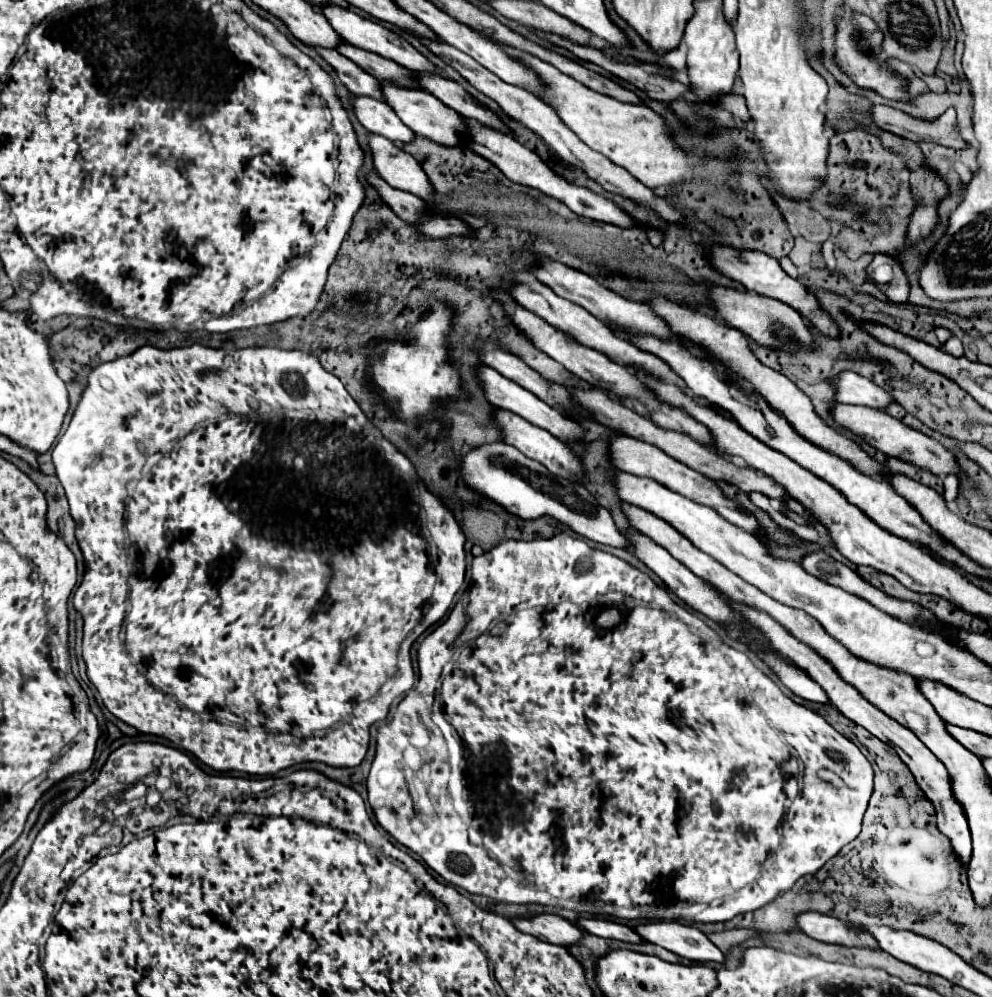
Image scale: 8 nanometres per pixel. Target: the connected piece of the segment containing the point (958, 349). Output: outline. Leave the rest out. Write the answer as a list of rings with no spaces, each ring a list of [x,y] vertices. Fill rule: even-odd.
[[[950,336],[950,338],[942,344],[942,348],[944,348],[948,354],[952,354],[952,356],[962,356],[962,342],[960,342],[958,336]]]

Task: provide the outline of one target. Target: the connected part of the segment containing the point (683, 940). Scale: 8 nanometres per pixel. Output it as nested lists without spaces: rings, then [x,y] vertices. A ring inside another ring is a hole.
[[[656,922],[656,924],[644,924],[644,926],[640,924],[636,926],[636,930],[644,940],[694,962],[722,964],[726,960],[720,948],[712,944],[708,936],[694,926],[686,926],[680,922]]]

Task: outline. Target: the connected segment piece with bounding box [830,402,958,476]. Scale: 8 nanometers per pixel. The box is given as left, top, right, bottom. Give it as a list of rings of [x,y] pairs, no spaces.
[[[832,402],[830,404],[830,414],[834,418],[834,422],[838,426],[844,426],[846,430],[850,430],[852,434],[856,434],[858,438],[862,438],[866,444],[874,446],[876,450],[882,450],[888,456],[900,458],[904,462],[910,462],[922,470],[928,470],[936,476],[948,476],[948,474],[958,474],[958,464],[954,460],[954,454],[948,452],[940,442],[928,438],[926,434],[908,428],[906,424],[902,424],[900,420],[892,418],[890,414],[882,412],[882,410],[874,410],[874,408],[866,408],[866,406],[850,406],[850,404],[840,404],[840,402]]]

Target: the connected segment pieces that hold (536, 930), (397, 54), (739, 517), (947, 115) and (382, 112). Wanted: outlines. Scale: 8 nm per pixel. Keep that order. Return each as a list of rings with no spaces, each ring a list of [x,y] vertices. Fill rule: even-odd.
[[[538,914],[532,920],[512,920],[512,922],[518,930],[558,946],[576,944],[584,936],[584,932],[576,924],[564,920],[558,914]]]
[[[330,4],[330,6],[326,6],[326,8],[320,8],[320,12],[328,18],[328,22],[332,24],[332,28],[334,28],[348,44],[352,44],[352,46],[356,46],[356,48],[362,48],[362,50],[368,50],[368,52],[374,52],[374,54],[378,54],[378,56],[382,56],[382,58],[394,60],[396,64],[400,64],[400,66],[404,66],[404,68],[408,68],[408,70],[412,70],[412,72],[442,74],[442,70],[440,70],[438,66],[434,66],[424,54],[420,54],[410,42],[406,42],[406,40],[404,40],[402,36],[398,36],[396,32],[392,32],[392,30],[388,30],[388,28],[384,28],[384,26],[372,22],[372,20],[366,20],[366,18],[354,14],[354,12],[348,12],[348,10],[340,8],[340,6],[334,6],[334,4]]]
[[[620,436],[616,440],[612,440],[610,444],[610,450],[612,450],[612,464],[624,472],[630,472],[630,474],[636,474],[636,476],[646,476],[646,478],[652,478],[652,480],[658,480],[660,484],[666,484],[666,488],[670,488],[672,492],[678,492],[680,496],[688,496],[690,500],[702,504],[702,506],[710,506],[714,508],[714,512],[718,512],[724,520],[728,520],[730,524],[754,534],[756,538],[760,538],[762,542],[768,542],[768,536],[764,534],[764,528],[760,526],[760,522],[756,520],[754,514],[750,514],[746,508],[742,508],[736,500],[728,498],[714,480],[702,476],[700,472],[684,466],[682,462],[670,458],[668,454],[664,454],[660,448],[656,446],[650,446],[642,440],[636,440],[632,436]]]
[[[874,106],[870,112],[878,128],[902,138],[914,142],[936,142],[948,148],[968,148],[968,142],[956,126],[954,110],[944,112],[936,120],[920,120],[890,106]]]
[[[356,96],[354,98],[354,112],[360,120],[360,124],[370,130],[372,134],[386,136],[392,142],[410,144],[414,140],[414,132],[398,118],[398,114],[382,100]]]

